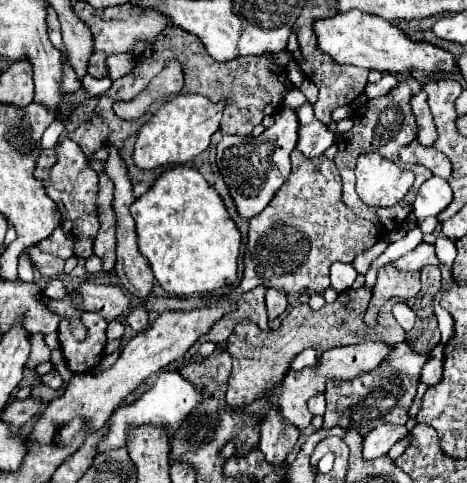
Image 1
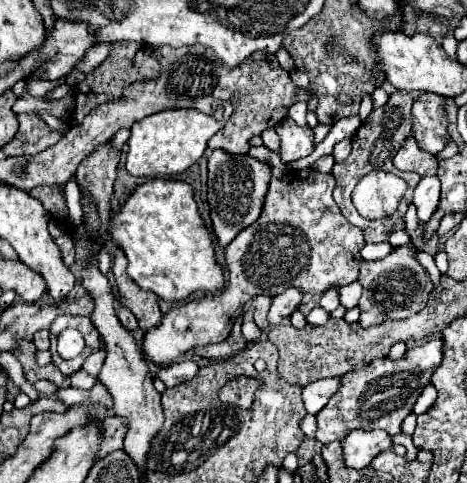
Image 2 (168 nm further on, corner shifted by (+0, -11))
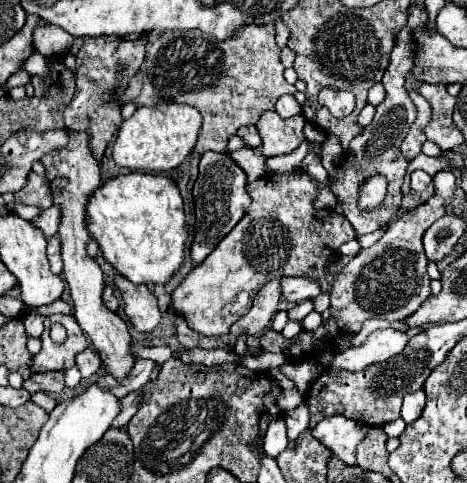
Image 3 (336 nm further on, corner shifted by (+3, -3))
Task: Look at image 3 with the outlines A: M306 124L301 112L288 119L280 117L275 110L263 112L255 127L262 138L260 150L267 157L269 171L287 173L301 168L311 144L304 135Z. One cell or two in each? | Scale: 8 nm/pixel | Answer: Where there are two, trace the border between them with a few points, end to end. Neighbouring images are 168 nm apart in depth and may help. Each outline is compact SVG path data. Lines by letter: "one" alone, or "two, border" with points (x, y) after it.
A: two, border (306, 140), (289, 153), (267, 158)

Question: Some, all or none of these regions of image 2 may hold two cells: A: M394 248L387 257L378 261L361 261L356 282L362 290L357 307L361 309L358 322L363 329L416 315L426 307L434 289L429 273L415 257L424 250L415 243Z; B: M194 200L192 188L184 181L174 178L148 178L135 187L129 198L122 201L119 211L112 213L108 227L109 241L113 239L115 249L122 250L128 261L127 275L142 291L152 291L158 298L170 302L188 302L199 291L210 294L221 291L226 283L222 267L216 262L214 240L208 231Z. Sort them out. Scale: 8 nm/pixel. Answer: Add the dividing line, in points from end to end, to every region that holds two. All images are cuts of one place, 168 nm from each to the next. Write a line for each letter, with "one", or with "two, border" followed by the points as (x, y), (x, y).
A: one
B: one

